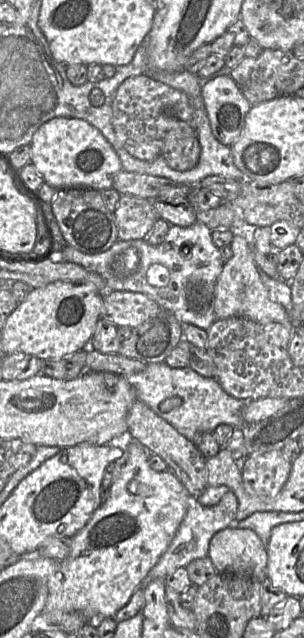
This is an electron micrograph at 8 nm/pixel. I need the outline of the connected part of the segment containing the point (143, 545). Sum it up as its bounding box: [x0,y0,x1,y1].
[44,440,188,622]

